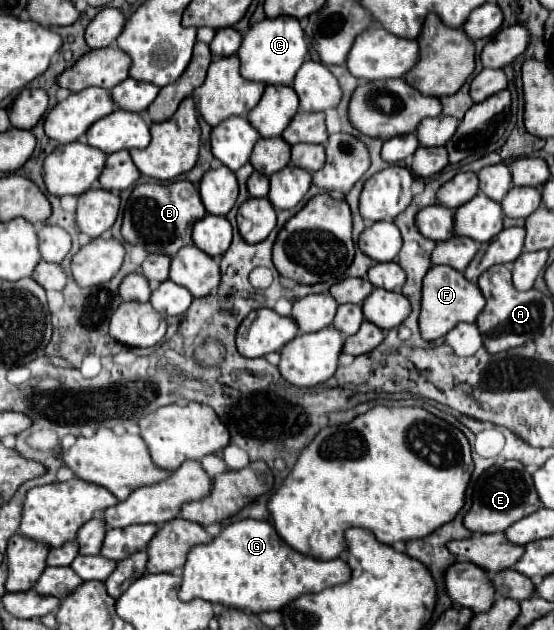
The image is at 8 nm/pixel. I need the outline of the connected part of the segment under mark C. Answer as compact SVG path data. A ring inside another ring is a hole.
M265 18L249 28L237 56L241 58L241 74L245 80L263 82L267 86L291 86L297 70L305 62L307 38L295 18Z

